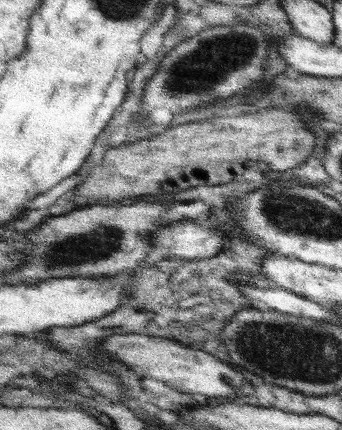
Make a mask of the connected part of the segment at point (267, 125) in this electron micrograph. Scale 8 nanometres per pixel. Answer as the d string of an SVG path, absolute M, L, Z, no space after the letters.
M261 107L257 112L236 117L209 118L201 122L185 122L165 129L163 134L122 147L109 148L89 176L75 187L78 197L99 200L122 201L124 198L140 195L159 195L189 191L201 185L221 185L236 181L246 170L264 174L269 171L289 172L301 166L315 149L314 135L303 115L283 108Z

